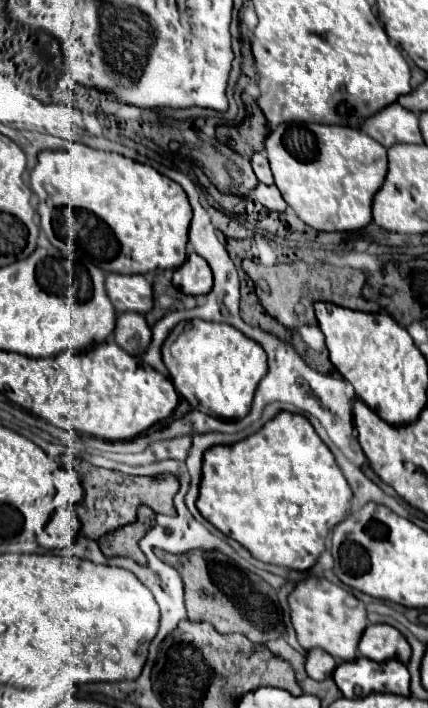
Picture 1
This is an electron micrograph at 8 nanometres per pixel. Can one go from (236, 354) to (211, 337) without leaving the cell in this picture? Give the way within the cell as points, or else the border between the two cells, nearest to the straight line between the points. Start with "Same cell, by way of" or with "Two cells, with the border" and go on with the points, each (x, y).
Same cell, by way of (223, 348)

